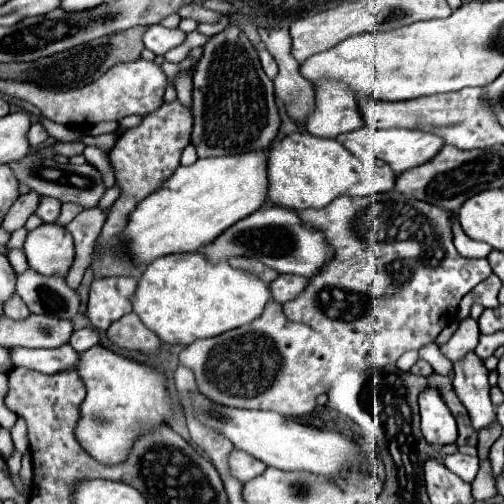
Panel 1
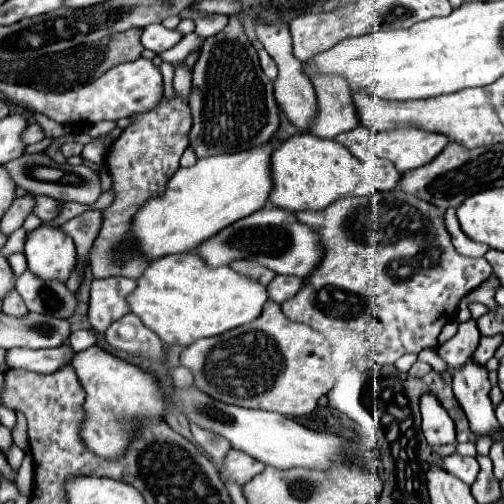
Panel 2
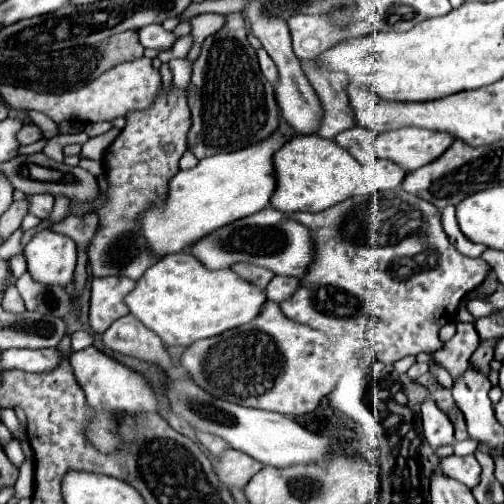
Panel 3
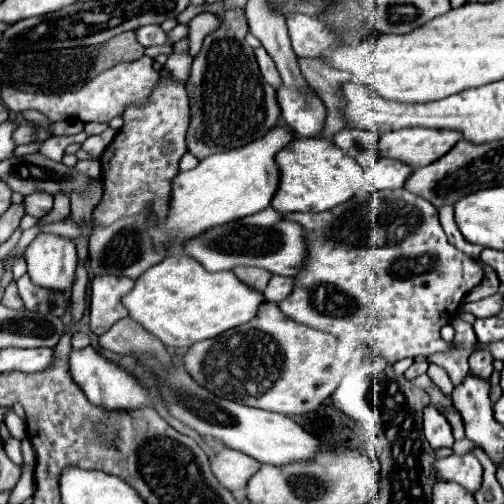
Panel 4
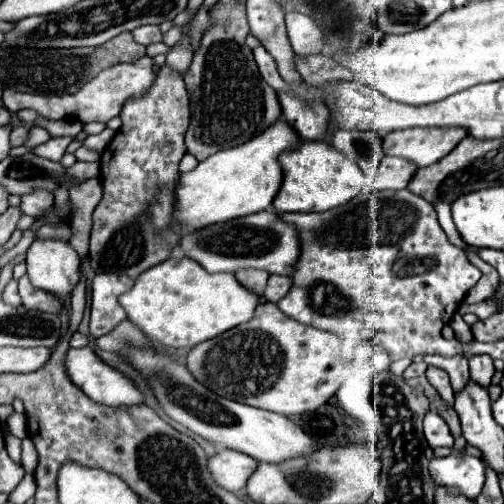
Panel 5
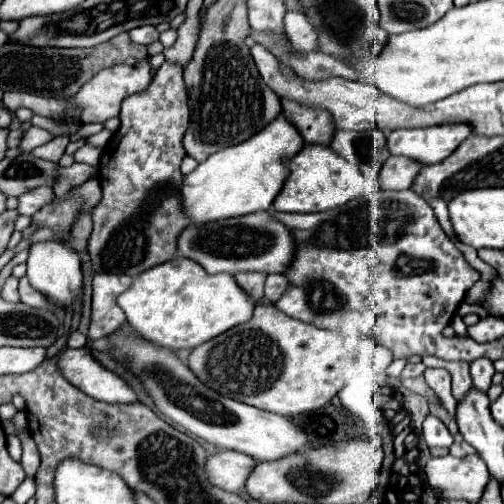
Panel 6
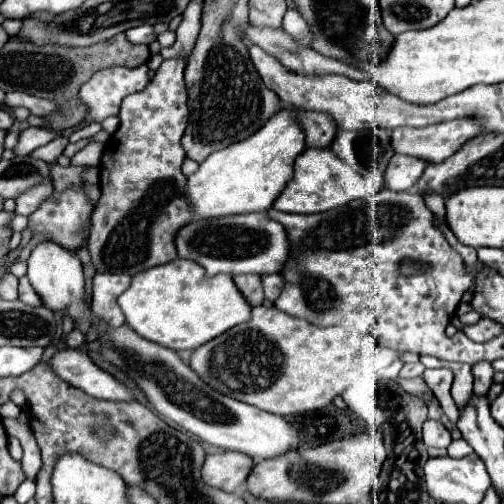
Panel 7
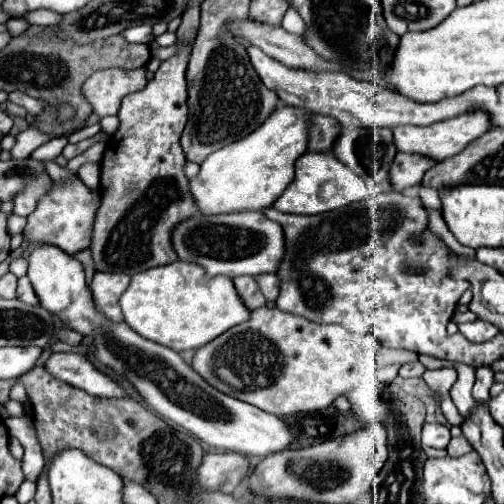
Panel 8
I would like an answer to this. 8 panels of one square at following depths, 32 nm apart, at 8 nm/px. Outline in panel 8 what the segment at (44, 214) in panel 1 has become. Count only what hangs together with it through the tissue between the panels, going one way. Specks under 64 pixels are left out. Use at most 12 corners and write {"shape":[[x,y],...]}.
{"shape":[[50,176],[32,180],[14,198],[14,214],[28,216],[44,192],[50,192]]}

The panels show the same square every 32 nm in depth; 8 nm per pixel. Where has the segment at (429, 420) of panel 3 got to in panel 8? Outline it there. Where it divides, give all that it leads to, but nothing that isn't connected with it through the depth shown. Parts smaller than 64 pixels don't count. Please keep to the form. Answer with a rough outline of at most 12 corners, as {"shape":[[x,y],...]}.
{"shape":[[424,424],[422,444],[446,448],[450,430],[442,424]]}

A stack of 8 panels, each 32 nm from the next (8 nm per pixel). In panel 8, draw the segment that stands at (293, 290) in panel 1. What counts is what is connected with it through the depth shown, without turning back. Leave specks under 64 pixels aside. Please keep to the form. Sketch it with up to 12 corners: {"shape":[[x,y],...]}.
{"shape":[[260,274],[264,298],[274,302],[280,292],[280,278],[276,274]]}

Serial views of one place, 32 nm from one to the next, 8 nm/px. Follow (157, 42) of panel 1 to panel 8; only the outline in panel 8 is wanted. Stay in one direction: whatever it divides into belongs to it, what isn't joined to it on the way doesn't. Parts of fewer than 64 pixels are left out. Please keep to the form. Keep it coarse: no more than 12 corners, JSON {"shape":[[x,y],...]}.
{"shape":[[140,24],[126,28],[122,36],[132,44],[150,44],[152,26]]}

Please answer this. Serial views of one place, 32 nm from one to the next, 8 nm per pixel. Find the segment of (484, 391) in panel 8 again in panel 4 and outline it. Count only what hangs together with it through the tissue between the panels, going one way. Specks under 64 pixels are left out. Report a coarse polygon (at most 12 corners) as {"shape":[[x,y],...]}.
{"shape":[[478,348],[470,356],[470,372],[482,378],[492,374],[492,354]]}

